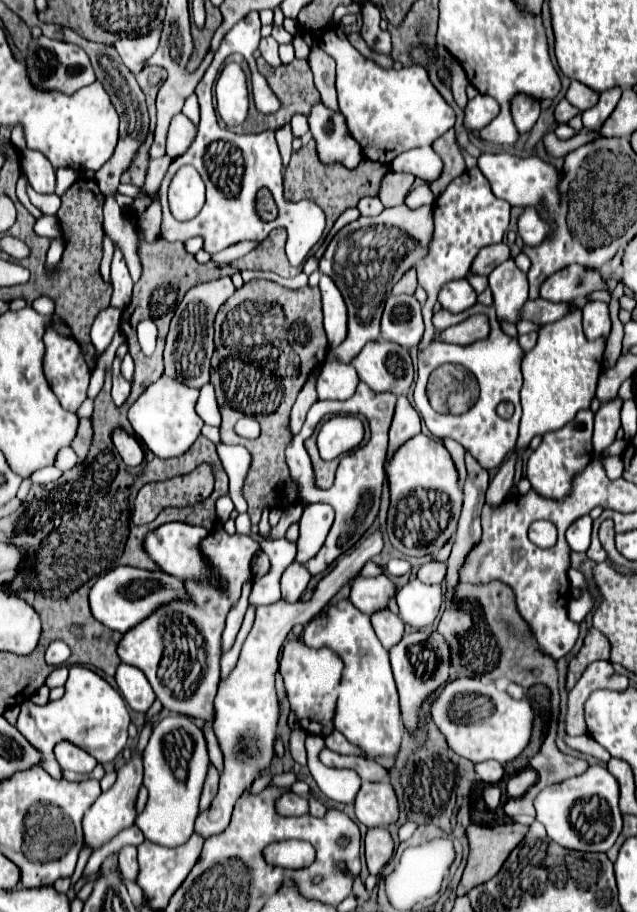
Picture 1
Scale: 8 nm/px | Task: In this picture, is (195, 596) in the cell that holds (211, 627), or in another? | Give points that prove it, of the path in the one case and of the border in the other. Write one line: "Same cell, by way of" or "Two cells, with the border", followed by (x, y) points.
Same cell, by way of (202, 611)

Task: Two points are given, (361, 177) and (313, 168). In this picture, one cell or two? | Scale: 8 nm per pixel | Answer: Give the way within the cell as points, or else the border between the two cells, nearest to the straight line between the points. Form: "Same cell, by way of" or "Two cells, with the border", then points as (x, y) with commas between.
Same cell, by way of (337, 188)

